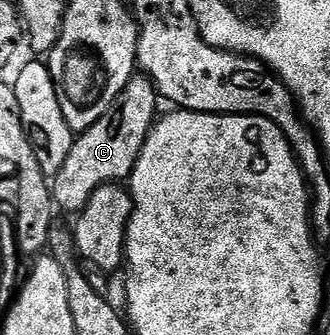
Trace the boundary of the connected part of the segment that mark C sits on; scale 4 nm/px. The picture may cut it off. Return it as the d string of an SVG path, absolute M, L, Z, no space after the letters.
M133 76L129 79L113 104L103 113L101 120L97 120L97 124L76 137L69 156L65 156L61 172L53 176L54 205L58 209L60 206L61 209L68 210L71 216L78 215L97 188L130 179L145 140L151 135L151 127L157 121L159 106L161 107L161 99L150 78Z

